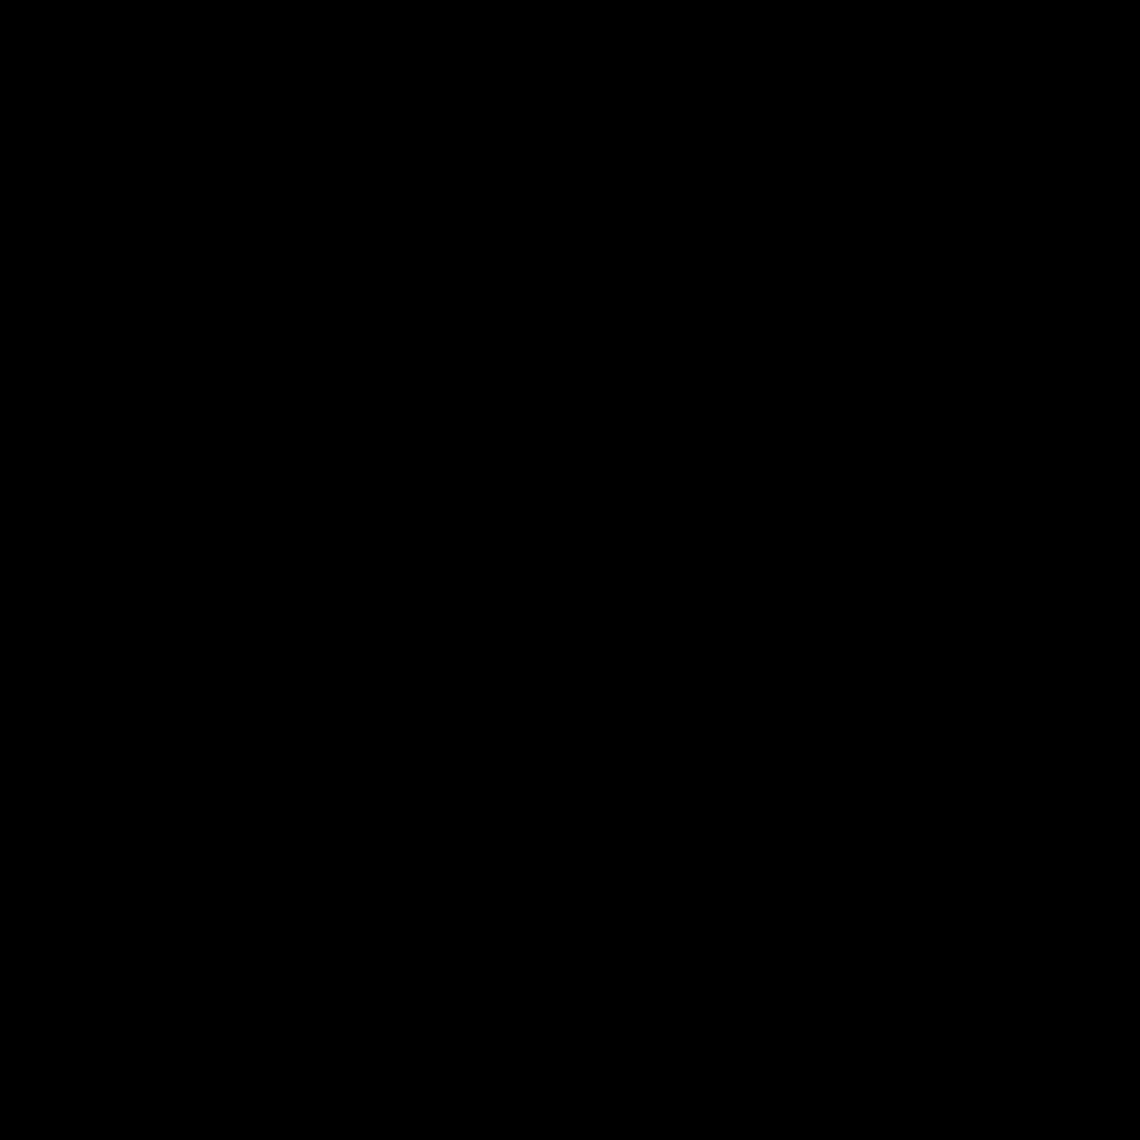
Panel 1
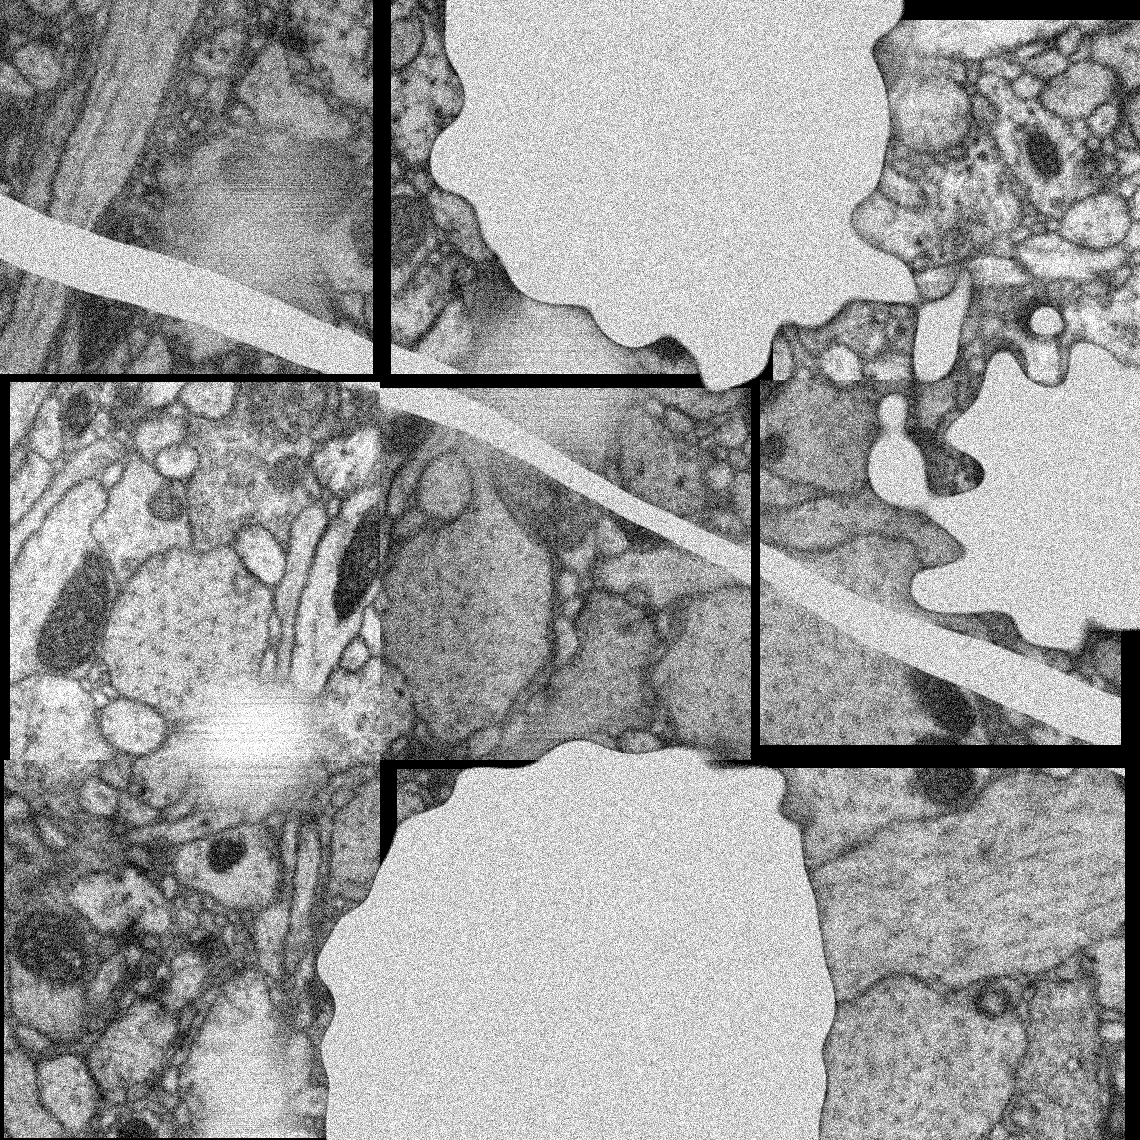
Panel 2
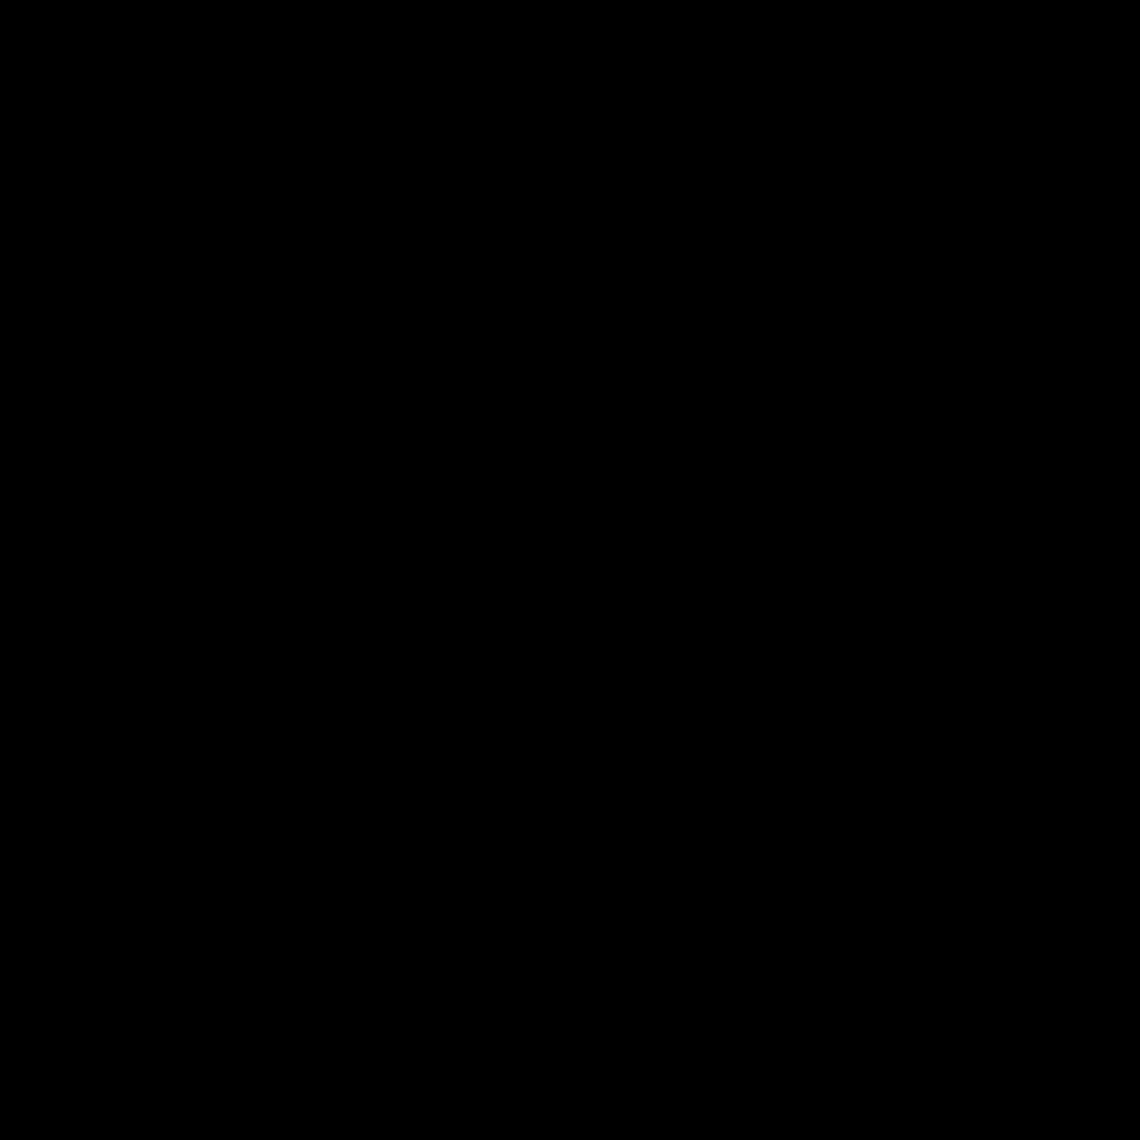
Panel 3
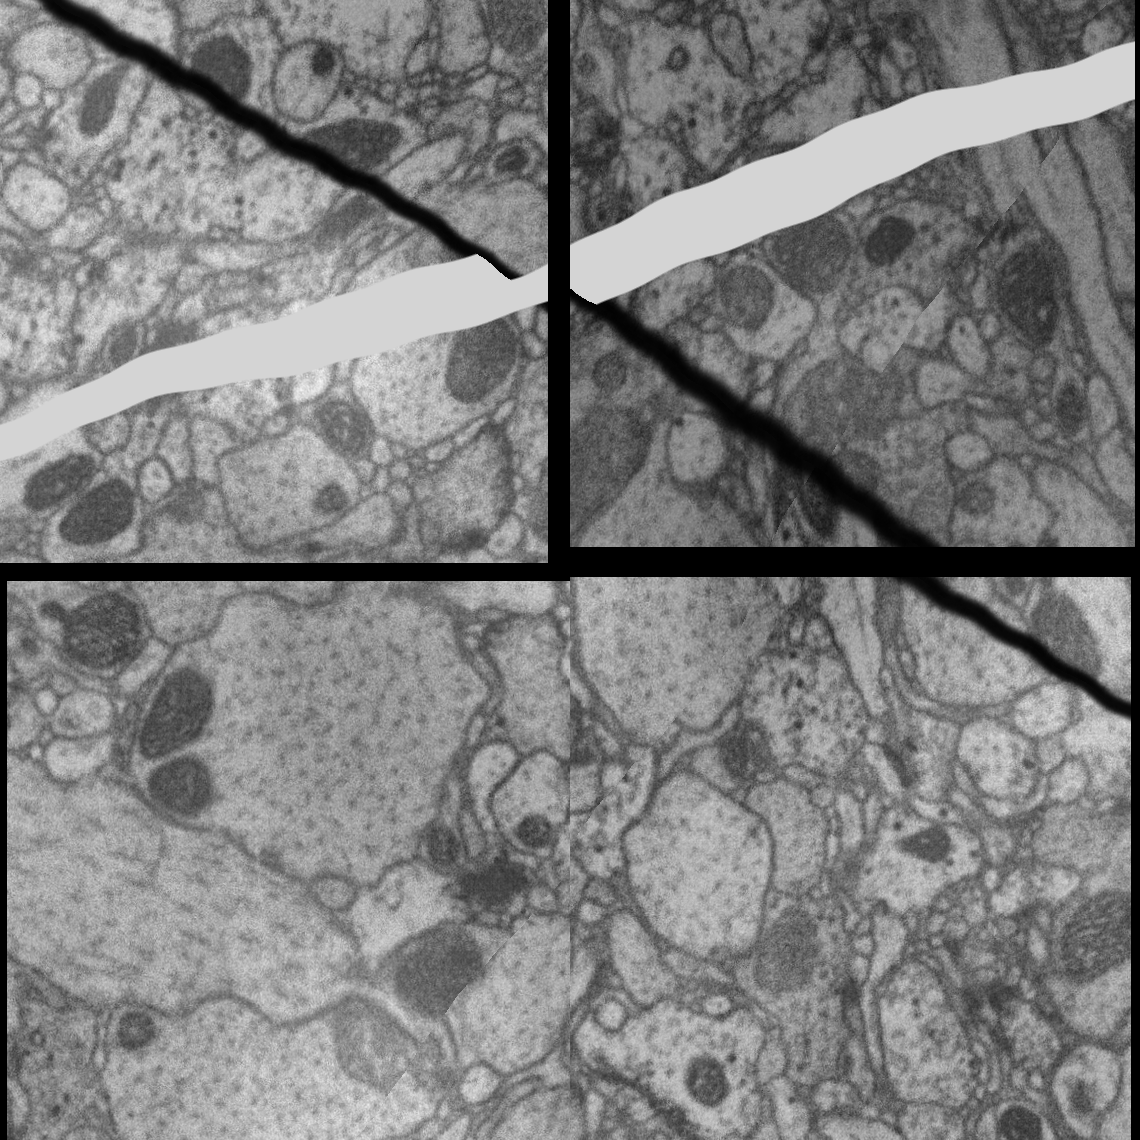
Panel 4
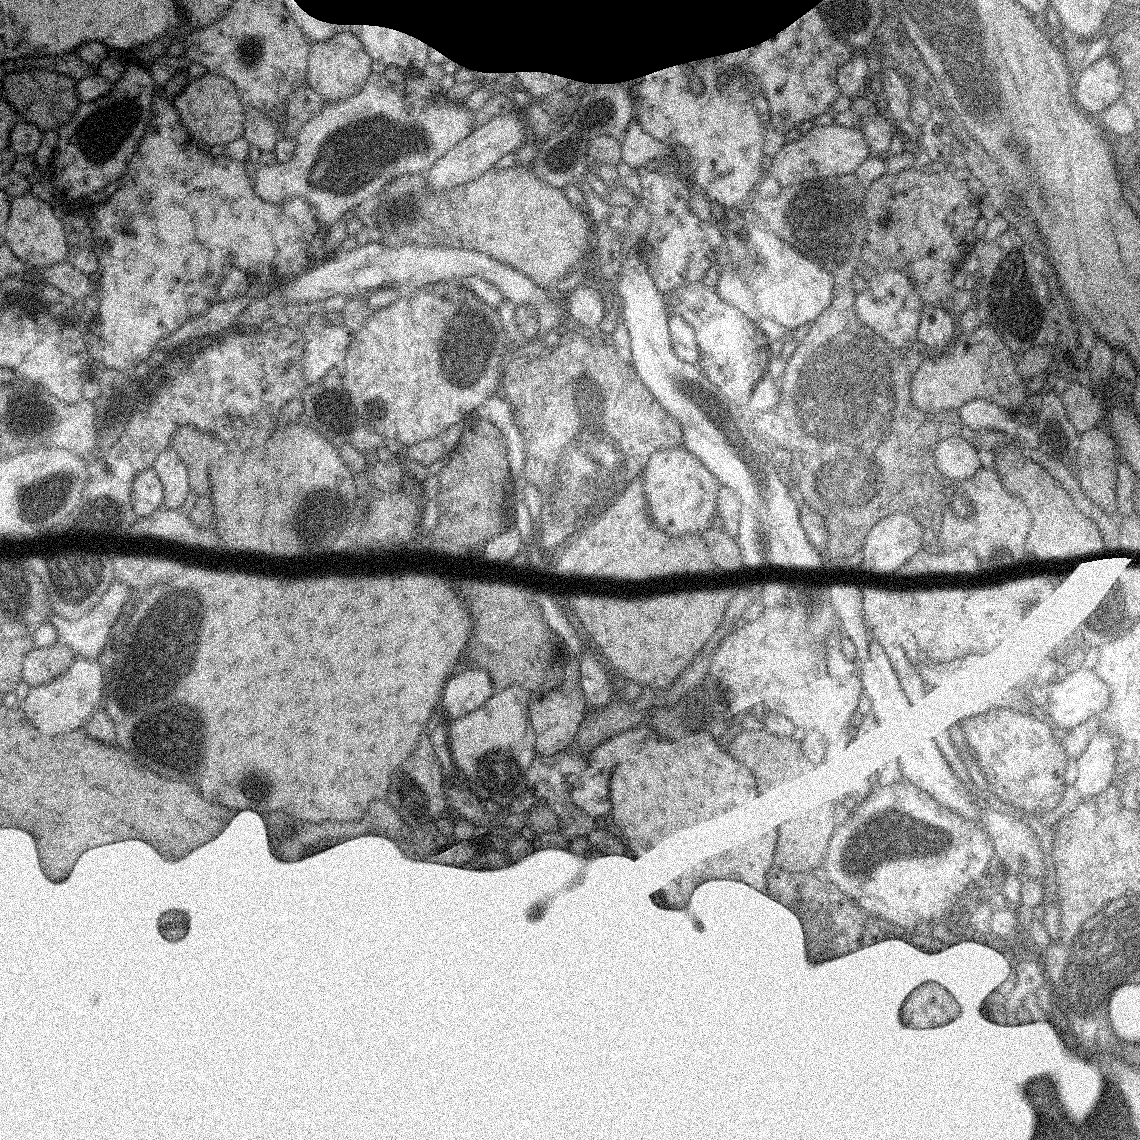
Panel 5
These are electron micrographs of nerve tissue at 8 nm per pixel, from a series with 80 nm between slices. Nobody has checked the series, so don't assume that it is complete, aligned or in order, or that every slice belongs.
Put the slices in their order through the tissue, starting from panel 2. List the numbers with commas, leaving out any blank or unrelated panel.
2, 4, 5

